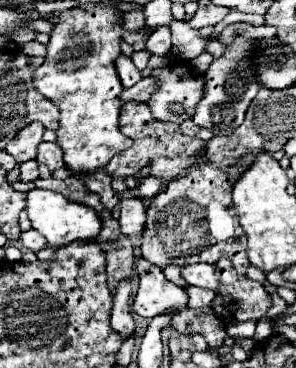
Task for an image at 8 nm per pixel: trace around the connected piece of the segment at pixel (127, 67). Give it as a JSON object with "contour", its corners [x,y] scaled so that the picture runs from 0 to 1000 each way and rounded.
{"contour":[[[405,147],[385,174],[392,174],[392,196],[399,196],[399,212],[419,239],[439,239],[473,217],[473,190],[446,174],[446,163],[432,152]]]}

